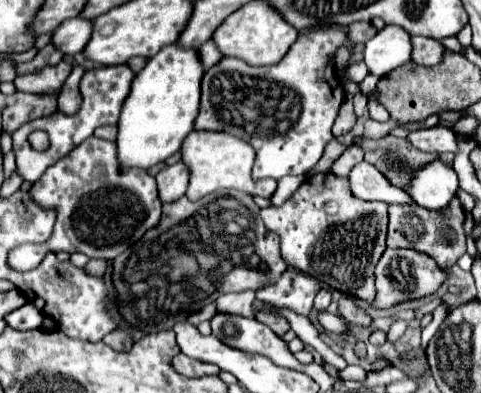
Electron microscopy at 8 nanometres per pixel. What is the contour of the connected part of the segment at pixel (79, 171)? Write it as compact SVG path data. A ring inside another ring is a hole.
M96 136L84 140L68 158L50 166L30 190L32 198L44 208L56 208L58 220L52 238L44 244L46 252L82 252L90 258L114 260L132 242L160 220L162 202L156 180L144 168L122 168L116 142Z

